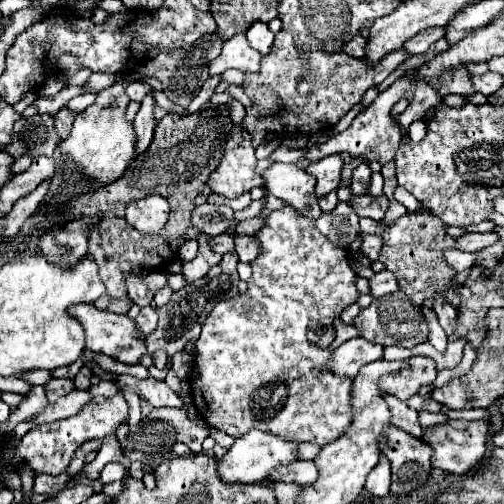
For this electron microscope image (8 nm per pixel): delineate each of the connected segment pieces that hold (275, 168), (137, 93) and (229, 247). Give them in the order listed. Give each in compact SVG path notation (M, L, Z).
M274 162L266 172L266 190L294 208L298 214L316 220L322 210L314 194L314 176L298 170L294 164Z
M130 82L126 88L126 94L130 96L130 100L136 100L136 102L140 102L146 96L146 92L152 92L152 86L144 82Z
M220 234L220 236L216 236L216 238L210 240L210 246L214 246L214 252L216 252L216 254L232 252L232 250L234 250L234 236Z

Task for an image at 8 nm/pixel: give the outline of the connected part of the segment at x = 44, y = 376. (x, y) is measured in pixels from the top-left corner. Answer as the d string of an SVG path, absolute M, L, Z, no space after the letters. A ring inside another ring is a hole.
M34 370L34 372L26 372L26 374L22 374L30 384L46 384L52 376L50 376L50 372L48 370Z

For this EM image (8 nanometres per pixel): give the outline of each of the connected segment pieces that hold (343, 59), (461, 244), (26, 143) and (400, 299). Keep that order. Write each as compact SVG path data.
M280 30L276 34L272 52L262 56L262 68L254 74L244 74L242 88L250 98L250 106L246 108L246 116L242 118L242 128L252 136L254 148L260 146L264 134L280 134L280 128L284 128L284 132L288 134L296 132L304 136L310 136L322 128L330 128L362 100L368 88L380 84L406 58L406 52L394 50L386 54L380 64L368 68L364 60L352 58L344 52L302 52L298 50L290 34Z
M494 232L488 234L464 234L456 240L456 250L462 252L478 252L490 244L494 244L498 240L498 236Z
M42 114L42 116L22 118L18 124L14 124L14 140L2 148L12 158L20 158L24 154L38 158L38 156L48 156L48 150L54 150L58 142L60 138L54 130L54 116Z
M394 292L394 294L386 294L382 298L372 300L372 304L368 308L364 308L358 318L352 320L352 326L358 328L360 336L370 340L370 342L378 342L384 346L404 346L404 348L412 348L420 342L426 342L428 338L428 324L424 314L420 312L420 308L412 306L412 300L404 294L404 292Z

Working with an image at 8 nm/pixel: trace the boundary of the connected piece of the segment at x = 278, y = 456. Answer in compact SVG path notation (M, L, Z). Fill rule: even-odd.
M250 430L246 436L238 438L232 448L218 458L218 468L216 474L224 484L256 484L256 482L264 482L268 480L268 472L278 468L278 466L286 466L292 464L296 460L296 448L298 444L294 442L286 442L270 432L260 432L260 430Z

